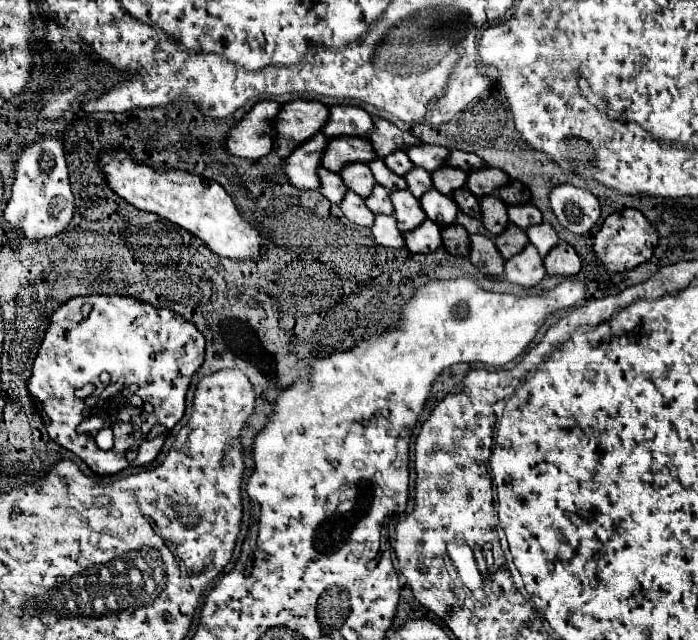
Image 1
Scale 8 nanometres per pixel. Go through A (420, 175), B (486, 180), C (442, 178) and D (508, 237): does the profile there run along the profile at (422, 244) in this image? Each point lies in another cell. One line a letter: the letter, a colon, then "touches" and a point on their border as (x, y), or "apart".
A: apart
B: apart
C: apart
D: apart

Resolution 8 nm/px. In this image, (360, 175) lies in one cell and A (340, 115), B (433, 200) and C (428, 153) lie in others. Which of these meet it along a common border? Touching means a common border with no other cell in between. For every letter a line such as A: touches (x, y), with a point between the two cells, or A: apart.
A: apart
B: apart
C: apart

